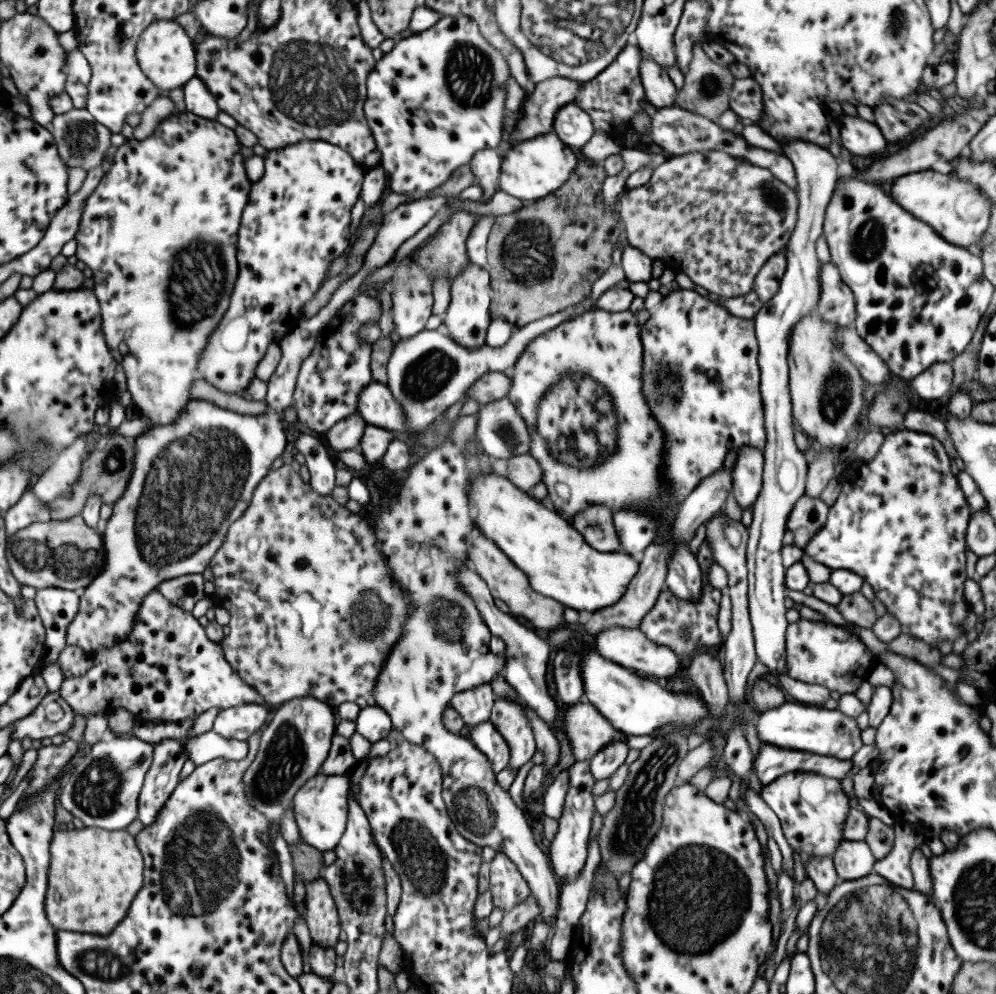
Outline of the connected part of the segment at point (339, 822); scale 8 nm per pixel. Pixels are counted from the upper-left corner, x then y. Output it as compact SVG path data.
M317 774L308 780L292 801L293 815L299 828L301 840L306 844L326 852L334 850L347 827L348 794L350 794L349 774Z

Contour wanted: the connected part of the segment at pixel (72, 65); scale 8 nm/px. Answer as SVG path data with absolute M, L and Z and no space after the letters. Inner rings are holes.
M76 47L67 53L67 79L65 91L70 95L75 107L86 109L88 85L91 79L91 66L82 51Z

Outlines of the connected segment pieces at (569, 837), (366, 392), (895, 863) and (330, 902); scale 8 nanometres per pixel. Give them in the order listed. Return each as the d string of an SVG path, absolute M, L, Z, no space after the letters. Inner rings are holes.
M576 760L568 768L568 793L566 794L562 814L557 820L559 827L556 836L551 840L549 853L549 860L552 862L551 866L553 866L554 874L557 874L558 878L562 880L561 885L577 880L587 861L591 820L595 809L595 798L592 795L592 790L596 782L589 767L590 763L590 760L584 762Z
M373 380L366 385L359 394L358 408L358 412L368 424L378 425L393 432L412 432L405 424L402 407L385 382Z
M908 822L894 826L894 830L895 839L891 851L875 861L873 870L892 884L912 890L915 888L909 865L911 854L922 842L927 841L928 836Z
M323 877L309 881L303 903L306 924L314 945L335 947L341 931L339 912Z

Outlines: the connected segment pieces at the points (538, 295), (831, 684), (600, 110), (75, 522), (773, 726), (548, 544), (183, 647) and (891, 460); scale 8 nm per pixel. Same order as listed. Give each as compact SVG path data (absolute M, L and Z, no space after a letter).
M582 156L570 179L554 194L542 199L546 210L554 210L550 212L552 216L556 210L564 210L564 222L568 224L562 226L576 226L576 244L556 244L556 228L534 226L534 216L540 220L538 202L522 206L512 214L495 217L487 241L488 271L493 290L491 319L500 317L519 328L544 316L574 308L590 296L593 282L613 264L614 246L624 233L619 208L606 207L603 194L606 178L604 167L599 168Z
M801 617L787 625L784 675L806 684L818 684L841 695L853 694L868 681L878 663L873 652L845 627Z
M626 45L620 54L591 81L586 81L579 93L573 98L579 108L585 110L591 118L596 132L605 132L621 142L622 149L629 146L624 142L623 134L627 124L646 105L650 112L655 110L647 99L640 74L641 52L636 45Z
M76 515L66 520L52 520L29 524L28 528L7 535L8 566L20 585L32 586L38 591L56 587L81 595L104 566L104 543L101 533L90 528Z
M788 698L784 704L772 710L758 711L756 718L758 738L765 744L790 750L808 751L822 756L851 759L863 745L855 719L842 712L826 710L822 706L810 706Z
M481 472L475 480L469 481L467 496L478 508L474 526L478 527L498 548L526 573L530 586L542 596L553 598L569 608L586 612L599 611L616 604L627 591L627 586L639 571L638 558L624 552L600 552L586 544L570 520L561 517L556 510L544 501L530 497L527 491L520 490L512 481L494 472Z
M158 590L149 592L137 612L132 632L126 640L112 647L100 647L91 654L92 669L78 677L64 679L60 694L76 714L82 714L84 722L94 712L111 715L118 709L128 710L139 722L180 723L186 719L196 719L210 708L219 710L236 707L238 704L266 704L252 686L244 683L232 670L224 657L220 643L211 641L205 628L198 623L191 611L186 611L164 598Z
M897 430L896 432L886 432L884 444L876 453L872 460L866 461L858 468L854 476L844 480L844 490L840 491L836 502L830 507L824 526L820 528L810 542L803 548L803 558L810 558L824 564L832 571L838 569L849 570L861 576L870 586L872 586L875 596L878 597L887 608L888 614L895 616L901 624L902 634L911 634L917 639L923 640L932 648L939 648L940 641L949 640L954 644L956 638L961 634L967 634L970 628L971 616L970 607L964 598L964 581L966 577L966 549L967 526L971 519L972 510L967 503L965 494L958 484L957 476L952 473L951 458L947 455L945 447L936 437L916 432L912 430Z

